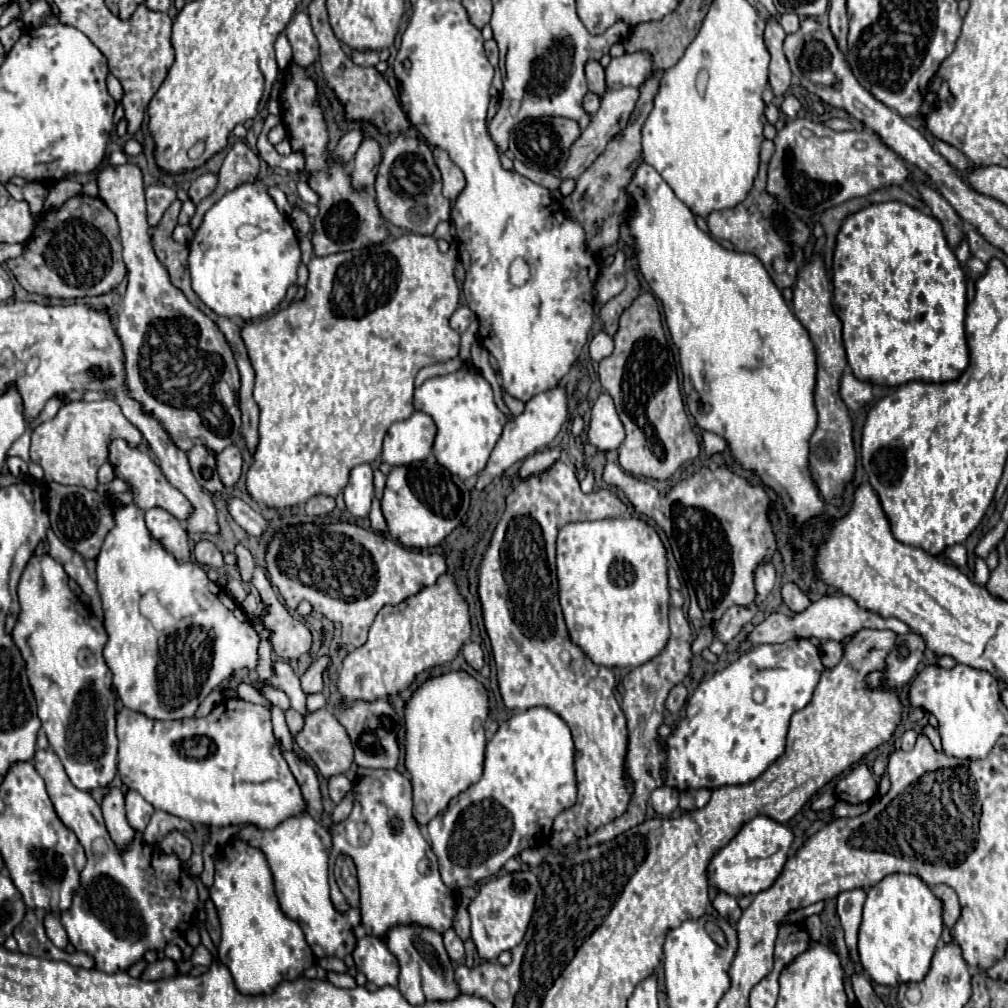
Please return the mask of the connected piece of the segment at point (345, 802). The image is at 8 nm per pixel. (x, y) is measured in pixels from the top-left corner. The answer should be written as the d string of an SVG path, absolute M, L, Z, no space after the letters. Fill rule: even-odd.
M348 793L348 795L336 805L336 809L334 809L334 813L332 813L332 823L336 825L336 823L348 819L350 811L352 811L352 793Z

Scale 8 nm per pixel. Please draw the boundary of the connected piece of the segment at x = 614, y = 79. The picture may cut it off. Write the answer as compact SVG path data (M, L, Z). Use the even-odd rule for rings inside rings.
M632 53L612 59L606 69L608 89L620 89L624 85L640 87L652 75L652 57L650 53Z

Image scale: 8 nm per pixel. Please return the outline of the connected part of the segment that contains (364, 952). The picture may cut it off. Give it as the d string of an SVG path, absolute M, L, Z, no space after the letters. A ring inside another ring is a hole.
M362 937L356 941L356 949L352 951L356 969L366 975L378 987L398 983L398 963L396 957L388 951L386 943L380 937Z

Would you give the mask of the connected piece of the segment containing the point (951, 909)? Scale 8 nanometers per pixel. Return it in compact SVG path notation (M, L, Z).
M936 885L932 887L932 893L936 893L936 897L940 897L942 901L942 909L944 909L944 925L950 929L954 925L954 921L960 917L960 905L958 905L958 897L954 893L954 889L950 889L948 885Z

